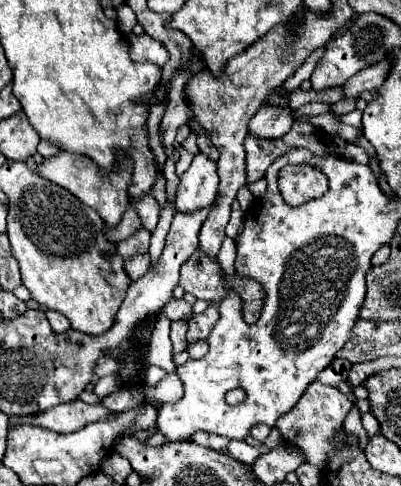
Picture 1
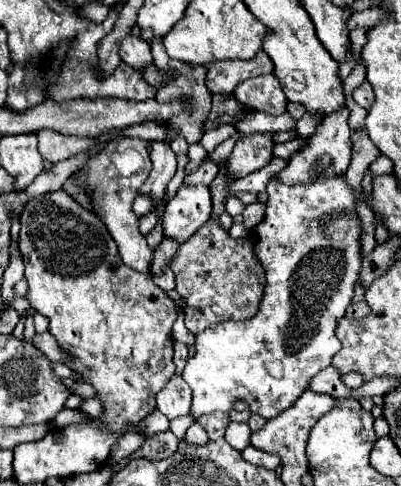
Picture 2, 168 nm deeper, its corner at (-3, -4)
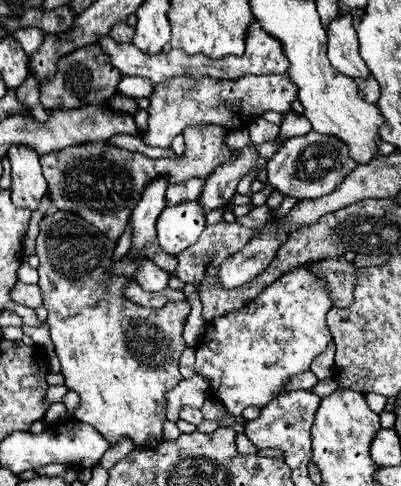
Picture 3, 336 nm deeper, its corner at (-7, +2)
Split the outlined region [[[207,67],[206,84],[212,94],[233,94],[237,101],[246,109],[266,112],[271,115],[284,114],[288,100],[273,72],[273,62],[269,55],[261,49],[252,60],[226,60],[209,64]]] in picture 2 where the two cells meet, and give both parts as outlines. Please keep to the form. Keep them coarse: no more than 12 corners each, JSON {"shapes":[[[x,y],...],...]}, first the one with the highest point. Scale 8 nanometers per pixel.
{"shapes":[[[261,49],[252,60],[209,64],[212,94],[232,94],[239,82],[273,72]],[[274,72],[239,82],[232,94],[247,110],[284,114]]]}

